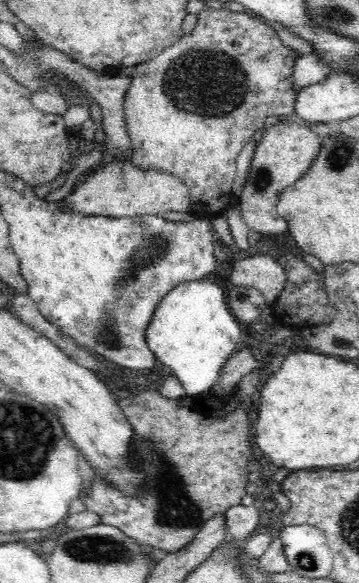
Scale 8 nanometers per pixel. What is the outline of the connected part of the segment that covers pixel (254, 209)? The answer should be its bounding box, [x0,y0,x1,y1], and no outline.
[238,120,323,240]

